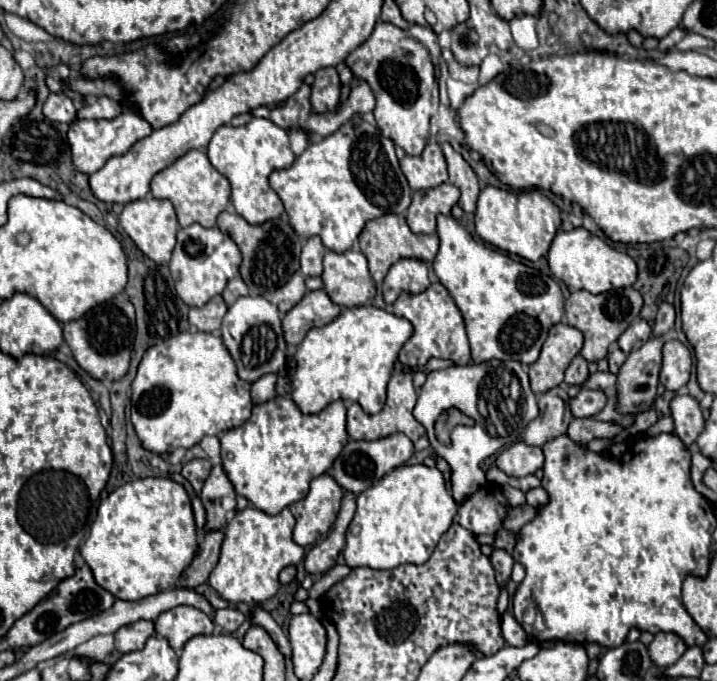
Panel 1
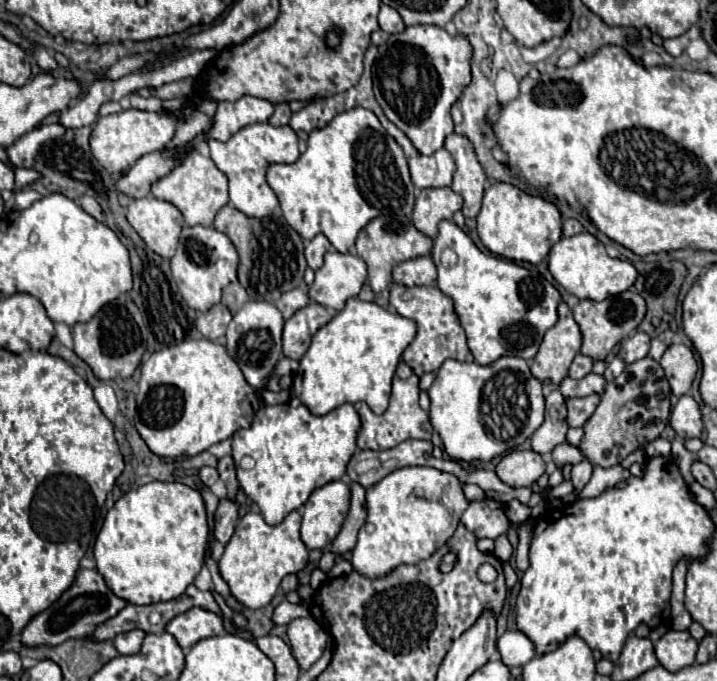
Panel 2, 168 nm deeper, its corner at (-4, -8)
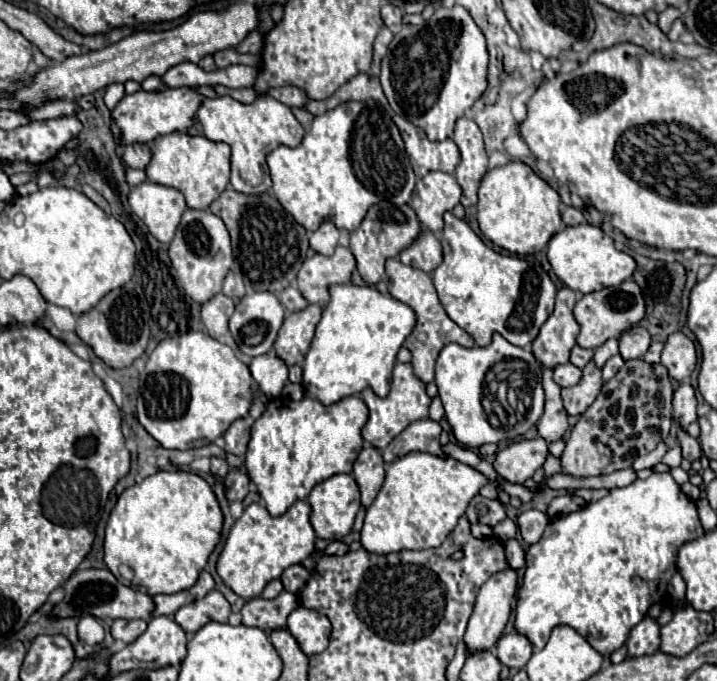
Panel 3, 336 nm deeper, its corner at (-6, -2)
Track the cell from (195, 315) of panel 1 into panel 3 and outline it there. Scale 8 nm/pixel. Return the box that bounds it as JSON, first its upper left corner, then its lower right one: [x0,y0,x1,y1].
[201,292,233,338]

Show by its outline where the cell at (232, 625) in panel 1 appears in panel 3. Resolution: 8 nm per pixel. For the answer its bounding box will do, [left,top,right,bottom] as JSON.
[241,590,299,631]

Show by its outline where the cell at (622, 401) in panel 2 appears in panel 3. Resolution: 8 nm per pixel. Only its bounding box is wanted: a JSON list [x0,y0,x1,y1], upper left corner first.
[559,360,673,478]

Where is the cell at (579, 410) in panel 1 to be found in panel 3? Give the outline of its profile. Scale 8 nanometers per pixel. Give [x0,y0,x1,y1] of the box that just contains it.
[561,360,603,416]

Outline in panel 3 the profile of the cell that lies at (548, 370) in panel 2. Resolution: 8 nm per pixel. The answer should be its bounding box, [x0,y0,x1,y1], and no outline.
[533,286,579,368]

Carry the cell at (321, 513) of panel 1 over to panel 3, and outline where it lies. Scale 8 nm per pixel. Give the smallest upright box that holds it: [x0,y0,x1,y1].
[309,474,361,540]

